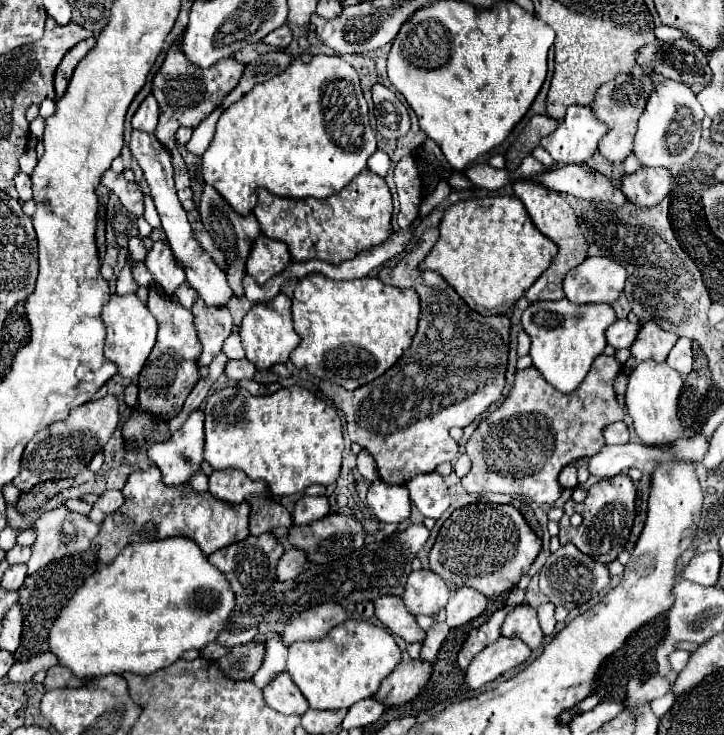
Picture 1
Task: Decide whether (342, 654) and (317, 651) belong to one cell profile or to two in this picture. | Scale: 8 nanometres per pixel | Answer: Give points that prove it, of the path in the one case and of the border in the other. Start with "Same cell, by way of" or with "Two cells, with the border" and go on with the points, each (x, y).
Same cell, by way of (329, 649)

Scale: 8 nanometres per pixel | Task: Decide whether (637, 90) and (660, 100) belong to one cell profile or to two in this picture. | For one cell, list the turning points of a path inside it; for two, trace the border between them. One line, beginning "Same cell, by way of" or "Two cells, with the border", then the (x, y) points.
Two cells, with the border (632, 154), (634, 138), (638, 131), (639, 117), (645, 111), (647, 101), (656, 88), (656, 83), (648, 76), (648, 73)

